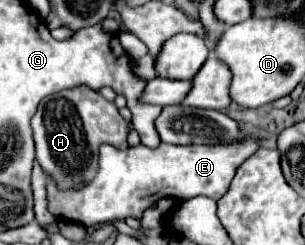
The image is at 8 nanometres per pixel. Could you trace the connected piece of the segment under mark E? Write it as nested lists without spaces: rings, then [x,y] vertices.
[[[246,133],[242,135],[242,143],[220,143],[214,147],[206,145],[182,147],[160,143],[156,149],[138,145],[120,151],[112,145],[102,145],[98,175],[82,191],[60,191],[56,183],[48,179],[50,211],[60,219],[70,219],[86,227],[94,227],[98,223],[122,221],[130,215],[140,219],[142,213],[160,197],[170,197],[170,189],[174,189],[176,199],[206,195],[218,201],[228,191],[228,185],[234,177],[238,163],[248,159],[258,149],[260,137]]]

